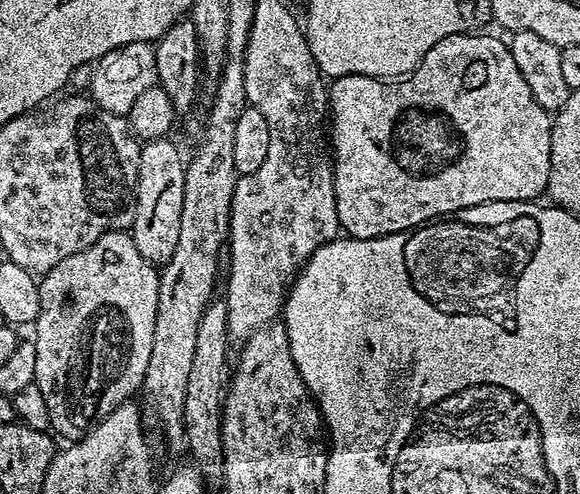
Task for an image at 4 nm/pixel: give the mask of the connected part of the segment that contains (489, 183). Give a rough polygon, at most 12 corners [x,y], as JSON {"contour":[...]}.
{"contour":[[438,40],[328,92],[341,231],[547,191],[511,45]]}

